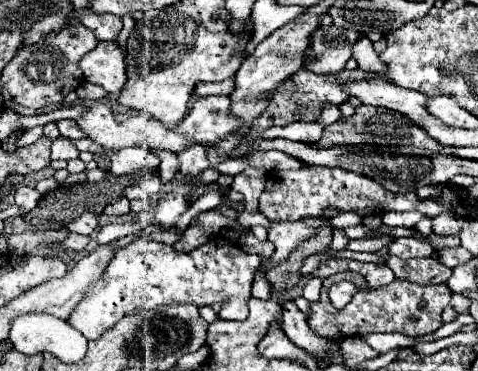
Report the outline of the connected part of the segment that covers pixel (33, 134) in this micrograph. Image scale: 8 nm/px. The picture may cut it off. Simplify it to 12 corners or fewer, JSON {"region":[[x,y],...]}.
{"region":[[43,126],[28,129],[17,141],[17,147],[35,143],[43,135]]}

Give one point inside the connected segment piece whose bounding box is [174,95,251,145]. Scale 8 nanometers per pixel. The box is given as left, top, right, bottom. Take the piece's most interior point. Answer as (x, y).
(208, 119)

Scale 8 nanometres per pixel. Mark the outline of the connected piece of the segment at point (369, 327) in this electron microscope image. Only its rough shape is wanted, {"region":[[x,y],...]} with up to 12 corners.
{"region":[[335,277],[311,303],[309,327],[331,341],[369,333],[423,337],[443,325],[451,291],[405,279],[357,285],[343,309]]}

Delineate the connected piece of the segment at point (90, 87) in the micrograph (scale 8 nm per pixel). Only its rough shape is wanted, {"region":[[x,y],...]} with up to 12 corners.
{"region":[[81,83],[79,99],[101,99],[107,91],[93,83]]}

